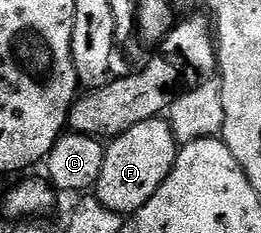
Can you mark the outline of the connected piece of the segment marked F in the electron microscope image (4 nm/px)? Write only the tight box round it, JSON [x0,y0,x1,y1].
[96,117,180,216]

